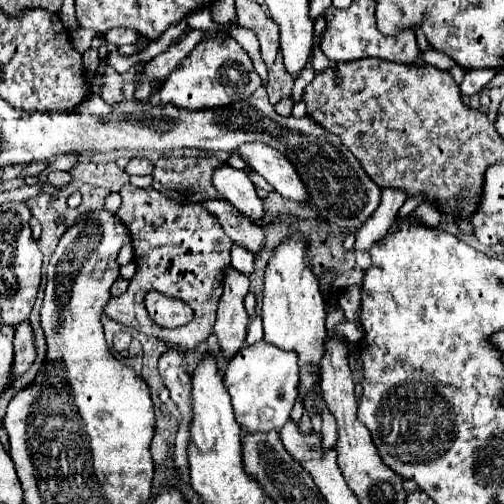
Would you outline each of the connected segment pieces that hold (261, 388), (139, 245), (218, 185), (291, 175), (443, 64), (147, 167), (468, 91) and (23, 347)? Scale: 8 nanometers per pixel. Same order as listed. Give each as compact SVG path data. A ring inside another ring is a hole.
M257 341L255 345L237 351L225 369L225 385L231 395L237 423L247 431L281 431L297 397L297 381L299 367L293 351L281 351L265 341Z
M131 183L123 185L119 195L123 203L115 215L125 223L131 235L137 271L125 293L112 297L104 313L113 321L129 325L145 335L159 337L181 349L195 349L213 329L217 303L223 293L223 271L231 263L229 249L233 241L225 235L217 219L197 203L173 203L173 199L165 199L165 195L153 187L141 189ZM149 291L185 301L195 313L193 321L181 329L159 327L145 309L145 295Z
M223 163L215 173L213 173L213 187L219 191L223 199L227 199L233 207L237 207L245 217L251 221L261 221L263 219L263 203L255 193L253 183L245 175L245 171L233 169L227 163Z
M243 143L237 149L239 157L259 175L267 179L267 183L291 201L307 201L307 189L303 187L299 175L293 165L273 147L265 143Z
M431 49L431 51L421 51L421 61L423 63L429 63L429 65L433 65L433 67L439 67L439 69L451 69L453 65L455 65L455 61L453 59L449 59L445 53L439 53L439 51L435 51L435 49Z
M133 157L133 159L127 163L125 171L127 171L129 175L149 175L149 173L153 171L153 163L151 163L149 159L145 159L145 157Z
M475 69L475 71L467 71L465 79L461 83L461 93L463 95L475 95L479 93L493 77L495 77L495 69Z
M29 321L15 327L13 349L15 349L15 353L13 353L13 377L17 377L17 375L23 375L35 359L33 329L29 327Z

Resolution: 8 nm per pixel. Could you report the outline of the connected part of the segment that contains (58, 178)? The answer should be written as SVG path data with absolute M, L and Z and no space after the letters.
M49 171L47 181L49 181L51 185L55 185L55 187L63 187L65 183L71 183L71 177L69 177L69 173L65 173L65 171Z

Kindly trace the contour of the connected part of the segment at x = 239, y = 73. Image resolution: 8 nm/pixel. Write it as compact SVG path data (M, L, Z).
M229 35L203 37L201 43L173 69L159 91L161 103L173 103L185 109L205 109L205 107L223 107L235 101L249 97L259 85L261 79L253 69L253 63L247 51Z

